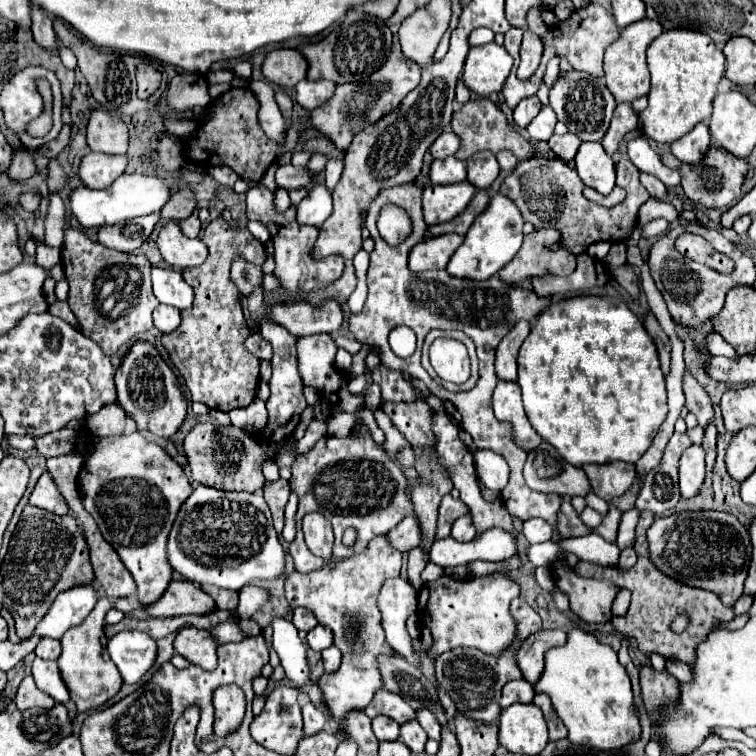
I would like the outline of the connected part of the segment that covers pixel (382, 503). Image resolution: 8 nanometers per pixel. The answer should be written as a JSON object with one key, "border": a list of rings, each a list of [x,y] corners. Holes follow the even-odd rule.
{"border":[[[359,426],[357,434],[345,440],[331,440],[323,438],[315,444],[315,448],[307,454],[295,458],[293,476],[289,480],[291,490],[299,498],[297,508],[297,536],[289,544],[289,554],[295,560],[297,572],[311,572],[323,566],[317,556],[313,556],[303,540],[301,532],[301,518],[307,512],[319,512],[327,516],[327,520],[335,528],[335,556],[351,556],[353,552],[365,552],[367,544],[375,536],[383,536],[393,530],[405,516],[413,514],[413,502],[407,496],[409,482],[401,468],[385,454],[385,450],[375,444],[367,426]],[[345,528],[357,530],[355,546],[345,546],[341,542]]]}

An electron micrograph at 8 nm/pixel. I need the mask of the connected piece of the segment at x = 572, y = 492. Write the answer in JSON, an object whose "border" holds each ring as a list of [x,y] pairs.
{"border":[[[541,442],[537,450],[529,452],[525,482],[537,492],[555,492],[561,496],[585,498],[591,492],[585,472],[559,458],[559,452],[547,442]]]}

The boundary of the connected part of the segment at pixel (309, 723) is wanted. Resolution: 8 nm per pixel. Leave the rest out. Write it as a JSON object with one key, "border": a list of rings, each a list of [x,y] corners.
{"border":[[[303,706],[303,720],[305,720],[305,736],[313,736],[317,732],[321,732],[327,724],[325,716],[315,708],[315,706]]]}

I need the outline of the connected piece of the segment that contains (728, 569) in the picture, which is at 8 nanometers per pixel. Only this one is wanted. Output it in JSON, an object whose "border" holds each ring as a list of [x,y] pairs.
{"border":[[[703,510],[657,518],[647,530],[647,540],[651,560],[663,574],[681,576],[681,582],[687,586],[715,592],[725,606],[733,606],[743,594],[751,560],[751,540],[747,528],[733,514]]]}

